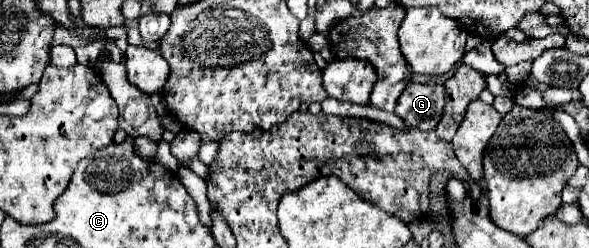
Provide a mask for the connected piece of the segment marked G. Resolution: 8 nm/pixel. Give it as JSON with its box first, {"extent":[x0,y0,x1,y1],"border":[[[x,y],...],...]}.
{"extent":[396,82,444,130],"border":[[[410,82],[400,100],[396,102],[396,114],[410,126],[432,130],[444,108],[444,86],[442,84],[414,84]]]}

